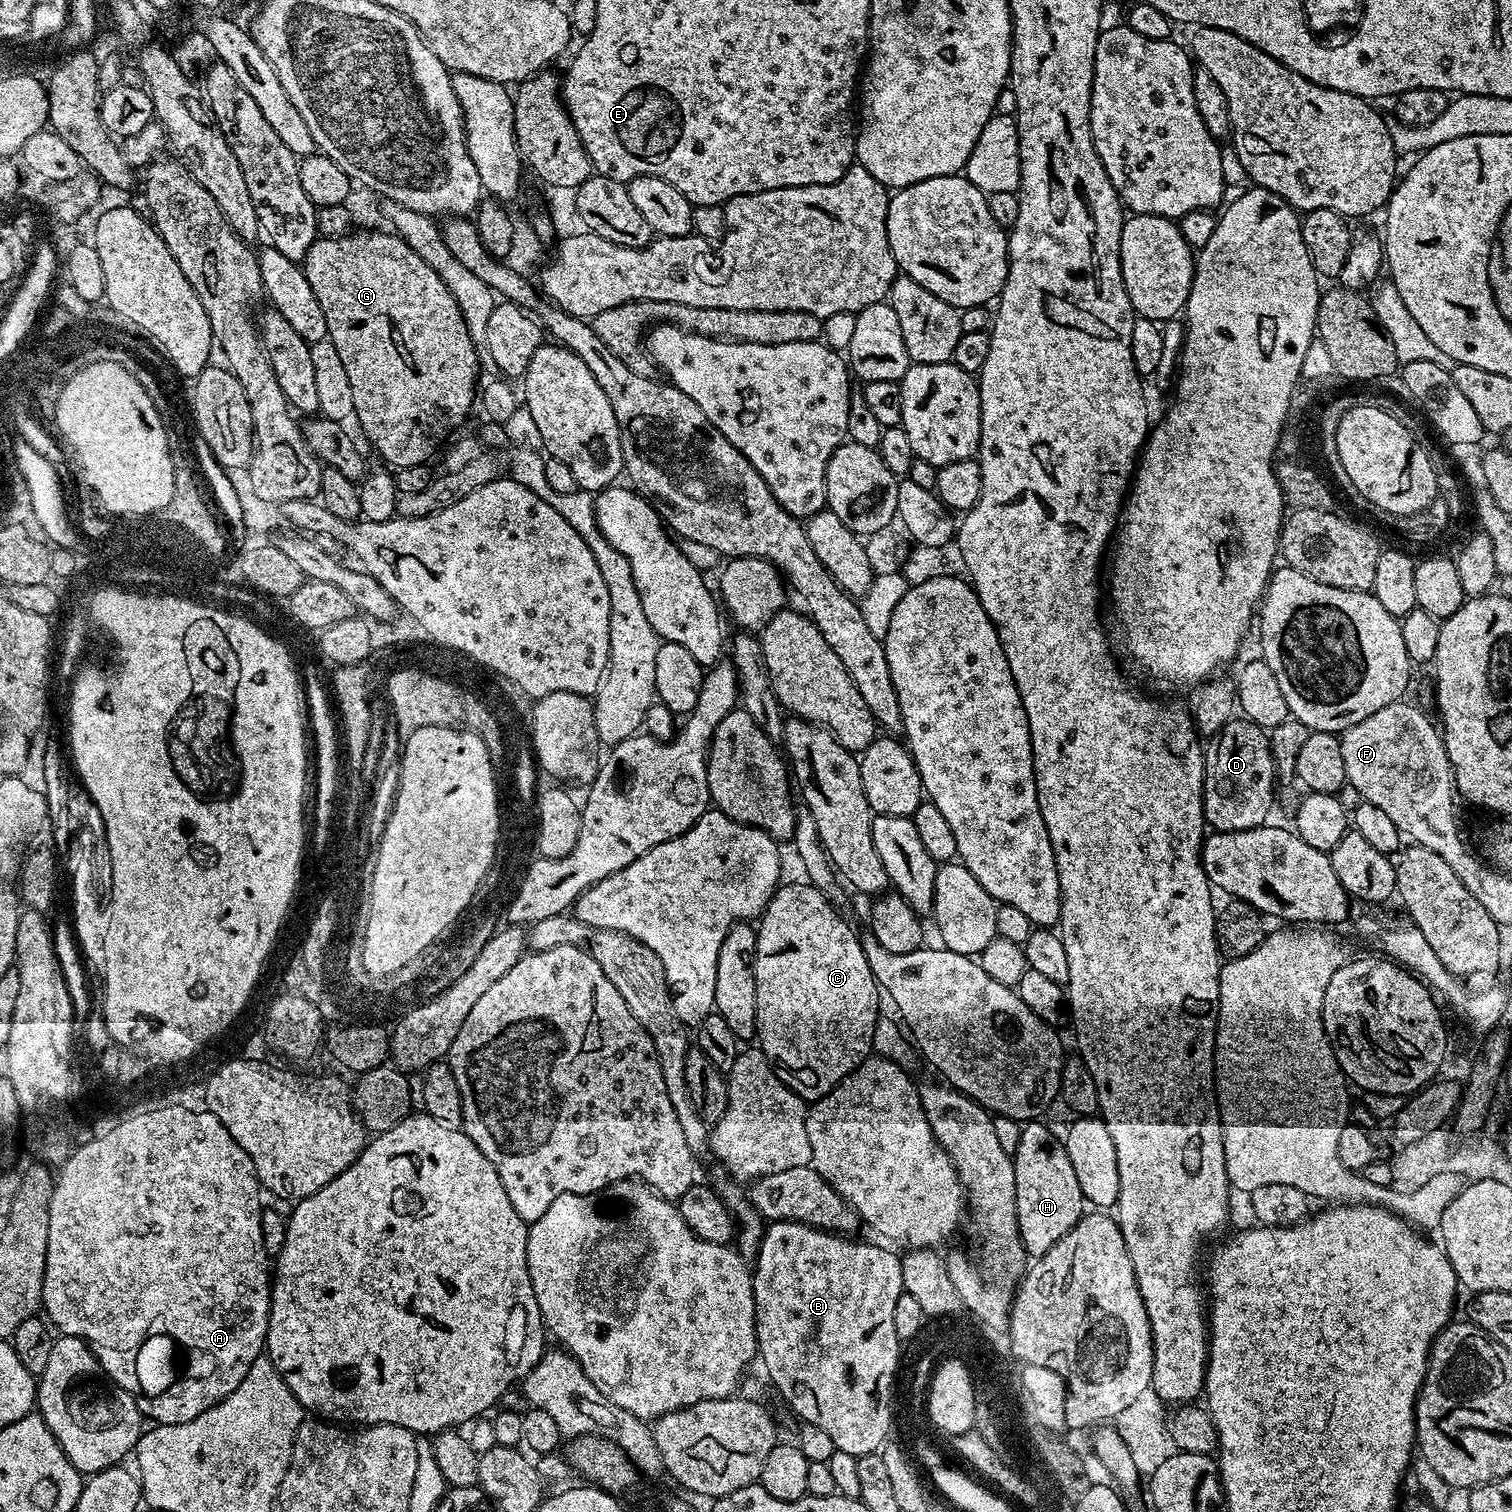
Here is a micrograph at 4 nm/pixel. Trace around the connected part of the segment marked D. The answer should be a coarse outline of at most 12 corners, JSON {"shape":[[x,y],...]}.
{"shape":[[1234,718],[1204,754],[1204,822],[1261,827],[1278,784],[1268,732]]}

